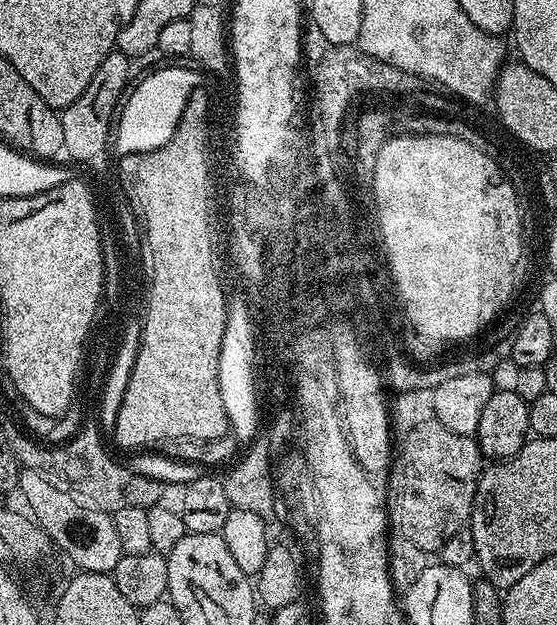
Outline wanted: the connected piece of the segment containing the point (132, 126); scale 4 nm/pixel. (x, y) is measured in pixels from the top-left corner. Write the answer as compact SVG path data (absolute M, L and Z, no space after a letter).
M170 64L168 68L162 68L144 79L134 92L132 90L129 93L117 117L118 134L112 143L115 153L118 156L127 156L130 153L147 152L168 142L179 124L180 114L183 113L188 98L195 89L201 87L200 78L200 72Z

